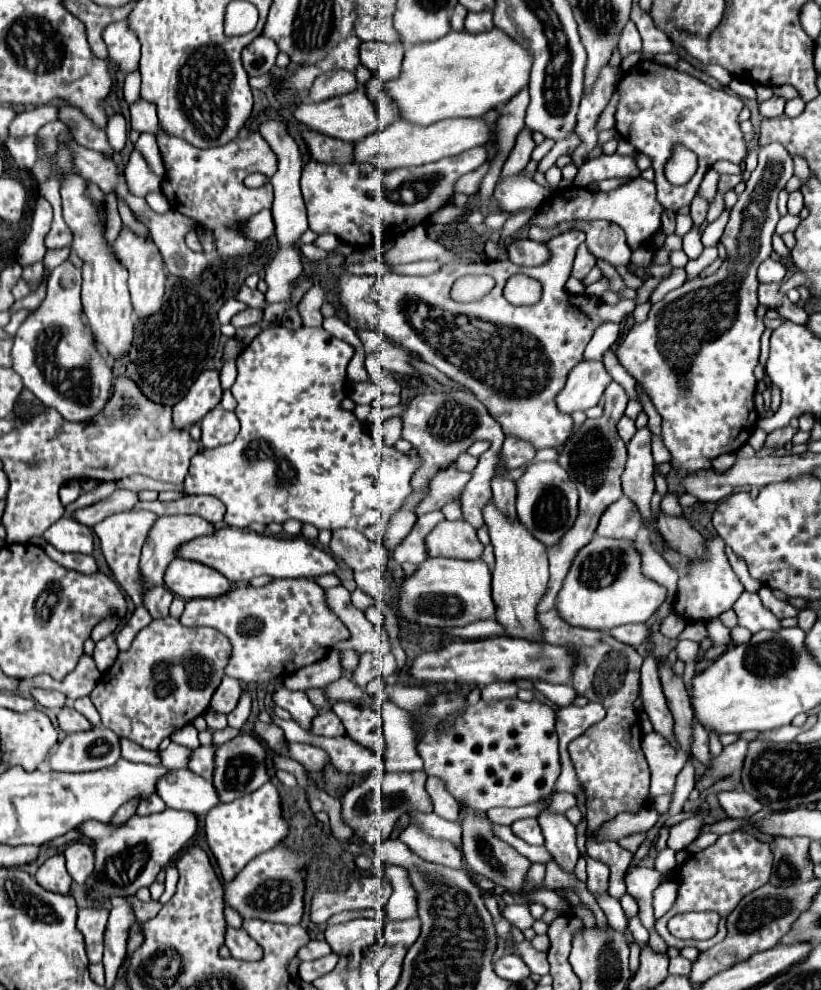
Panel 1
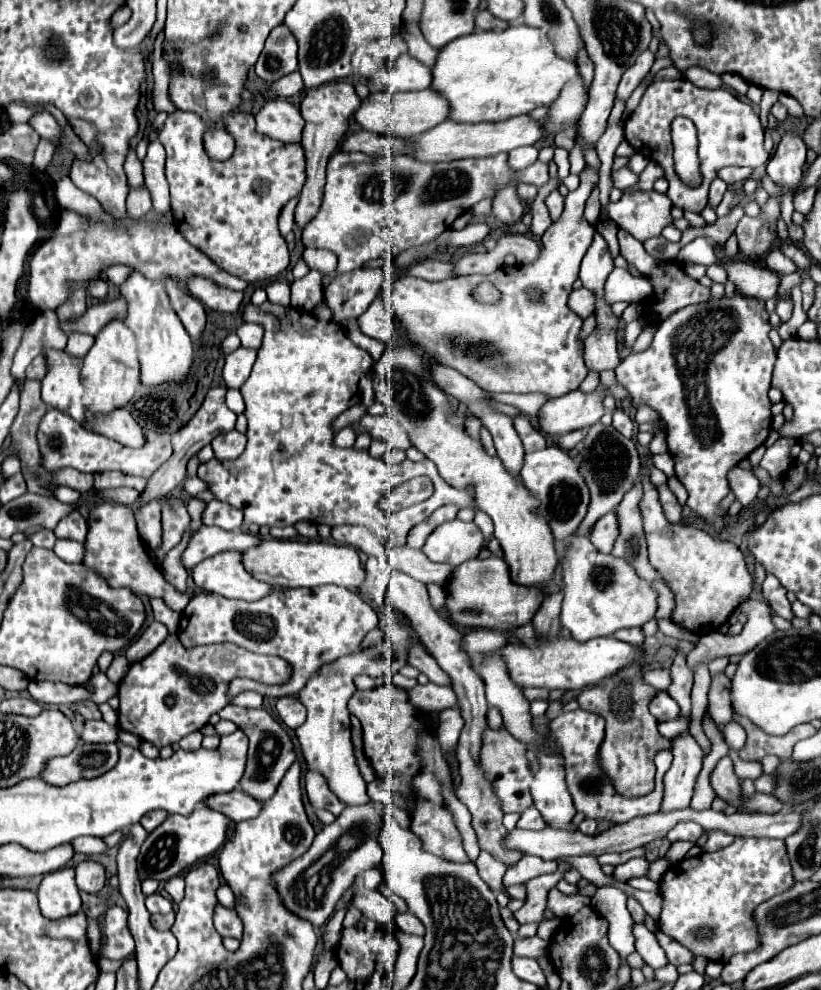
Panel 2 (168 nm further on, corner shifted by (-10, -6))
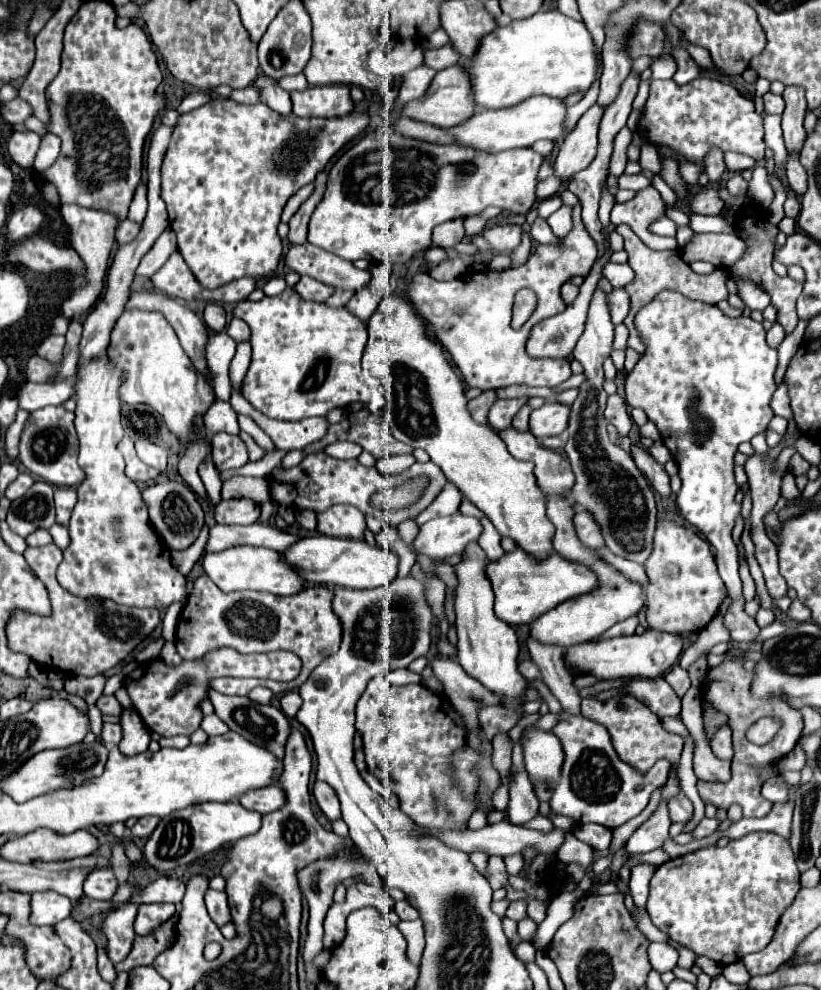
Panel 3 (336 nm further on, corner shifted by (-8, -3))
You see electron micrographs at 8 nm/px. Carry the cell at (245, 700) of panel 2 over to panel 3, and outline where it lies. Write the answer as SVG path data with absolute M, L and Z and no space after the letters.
M256 687L256 689L252 689L250 693L248 693L248 697L252 699L252 701L256 701L256 703L270 703L272 701L272 697L274 697L274 693L270 691L270 689L264 689L264 687Z

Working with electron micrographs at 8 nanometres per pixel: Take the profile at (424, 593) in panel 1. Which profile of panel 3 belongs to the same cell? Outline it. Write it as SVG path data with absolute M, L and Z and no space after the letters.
M522 549L506 553L502 559L488 563L488 577L496 593L496 615L510 625L528 625L554 605L572 599L576 595L592 593L598 587L598 577L586 565L568 561L558 553L550 553L546 559L534 559Z

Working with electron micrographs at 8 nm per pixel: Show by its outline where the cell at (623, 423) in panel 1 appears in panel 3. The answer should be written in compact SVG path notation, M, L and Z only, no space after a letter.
M616 393L616 395L610 395L608 397L608 403L606 403L606 411L604 411L604 417L608 423L612 423L618 433L624 437L628 435L630 427L632 427L632 419L628 415L628 407L624 403L624 399Z

